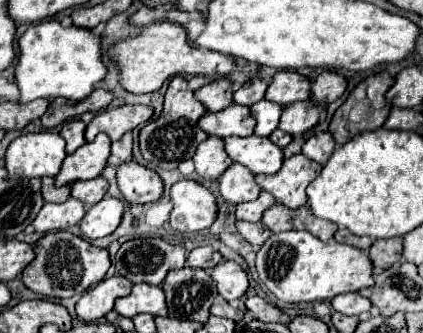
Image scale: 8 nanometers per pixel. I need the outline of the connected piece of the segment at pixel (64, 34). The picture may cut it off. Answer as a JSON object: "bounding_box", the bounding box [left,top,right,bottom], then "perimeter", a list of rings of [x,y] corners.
{"bounding_box":[16,19,108,103],"perimeter":[[[56,19],[30,25],[18,41],[20,57],[16,65],[16,85],[20,89],[20,103],[40,97],[66,97],[72,101],[88,97],[108,71],[102,61],[102,39],[104,37],[92,33],[92,29],[82,29],[76,25],[64,27]]]}

